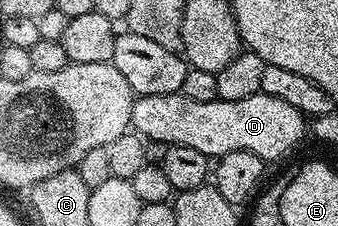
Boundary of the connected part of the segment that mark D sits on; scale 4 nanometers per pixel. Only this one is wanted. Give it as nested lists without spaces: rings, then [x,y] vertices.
[[[179,93],[142,95],[133,102],[130,127],[147,140],[186,145],[210,157],[245,151],[254,153],[254,157],[272,161],[282,158],[283,155],[291,156],[292,146],[303,141],[304,131],[306,135],[306,116],[287,101],[263,93],[245,97],[240,101],[218,98],[209,103],[190,101],[190,97]]]

